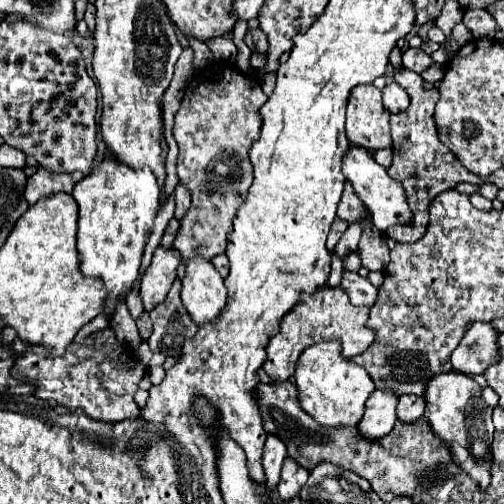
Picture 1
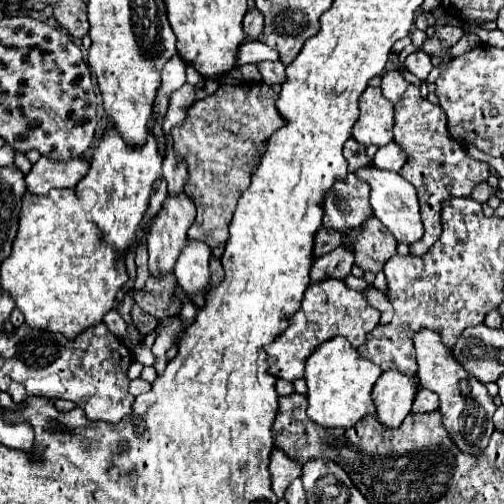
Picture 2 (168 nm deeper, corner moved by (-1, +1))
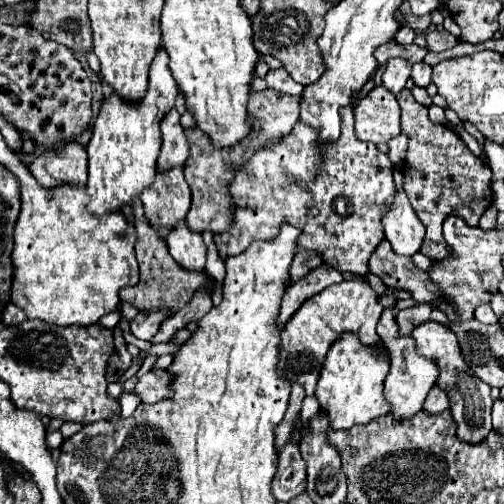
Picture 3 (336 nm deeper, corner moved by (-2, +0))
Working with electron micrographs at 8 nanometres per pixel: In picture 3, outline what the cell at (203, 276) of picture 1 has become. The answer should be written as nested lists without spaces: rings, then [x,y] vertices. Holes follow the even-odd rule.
[[[178,222],[168,238],[166,244],[170,248],[172,258],[184,266],[186,270],[192,272],[202,272],[204,270],[204,262],[206,262],[206,244],[202,240],[200,234],[196,234],[194,230],[190,230],[190,226],[186,222]]]

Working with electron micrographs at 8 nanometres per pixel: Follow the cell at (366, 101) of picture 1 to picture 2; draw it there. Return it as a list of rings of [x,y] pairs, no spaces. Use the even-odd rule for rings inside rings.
[[[367,87],[359,99],[359,119],[353,137],[361,145],[383,147],[393,141],[393,103],[381,95],[379,87]]]

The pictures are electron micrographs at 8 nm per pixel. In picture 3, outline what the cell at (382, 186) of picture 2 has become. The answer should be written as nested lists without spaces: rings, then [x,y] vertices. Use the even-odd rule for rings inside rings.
[[[404,190],[396,192],[394,206],[382,220],[386,240],[400,256],[414,256],[424,240],[424,224],[412,210]]]

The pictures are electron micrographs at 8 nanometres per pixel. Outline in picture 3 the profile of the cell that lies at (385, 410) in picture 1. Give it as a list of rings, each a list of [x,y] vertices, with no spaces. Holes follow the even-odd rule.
[[[386,308],[382,312],[382,318],[378,322],[378,336],[382,338],[386,350],[390,352],[390,360],[392,360],[390,374],[388,374],[386,382],[384,382],[384,396],[392,404],[394,418],[410,418],[410,416],[414,416],[416,412],[422,410],[426,394],[430,392],[430,388],[438,380],[440,372],[438,372],[438,366],[436,366],[436,360],[418,354],[414,338],[402,338],[400,336],[390,308]]]

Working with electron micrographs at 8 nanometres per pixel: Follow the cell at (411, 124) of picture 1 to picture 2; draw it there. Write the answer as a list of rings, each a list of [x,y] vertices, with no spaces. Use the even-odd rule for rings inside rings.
[[[409,85],[407,93],[395,105],[395,125],[393,139],[397,145],[405,147],[407,161],[401,167],[399,175],[409,181],[417,189],[417,197],[421,203],[421,219],[425,233],[419,241],[411,243],[411,255],[423,255],[441,235],[441,203],[451,197],[469,197],[473,187],[481,181],[487,181],[491,171],[487,163],[473,159],[465,153],[465,147],[459,145],[447,133],[447,115],[439,105],[433,105],[429,99],[421,97],[417,85]]]

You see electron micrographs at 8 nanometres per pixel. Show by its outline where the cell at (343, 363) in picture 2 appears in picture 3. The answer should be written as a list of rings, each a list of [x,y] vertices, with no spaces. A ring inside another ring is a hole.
[[[352,332],[342,334],[328,350],[326,362],[320,372],[316,396],[320,406],[328,410],[332,430],[348,430],[356,424],[368,424],[378,416],[388,414],[392,408],[384,398],[384,378],[388,376],[390,360],[380,356],[376,348],[366,346]]]

